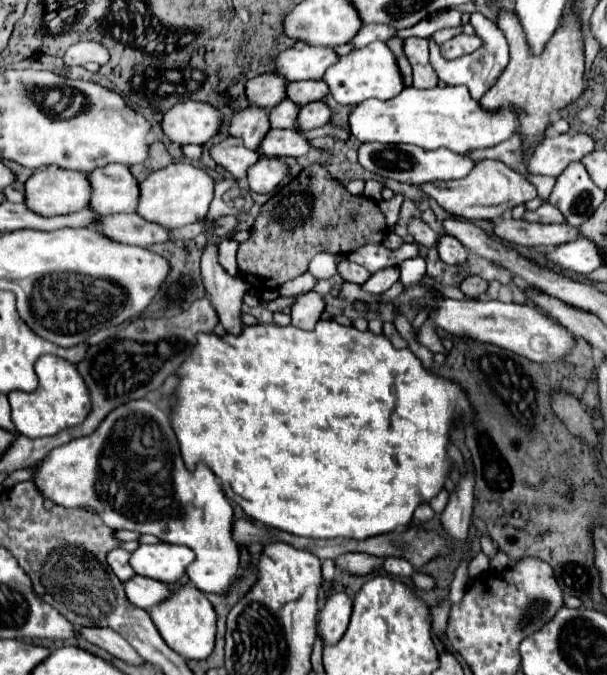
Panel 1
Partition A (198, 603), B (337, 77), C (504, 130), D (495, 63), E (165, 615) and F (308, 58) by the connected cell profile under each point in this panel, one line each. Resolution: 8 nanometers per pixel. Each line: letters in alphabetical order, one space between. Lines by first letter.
A E
B
C
D
F

